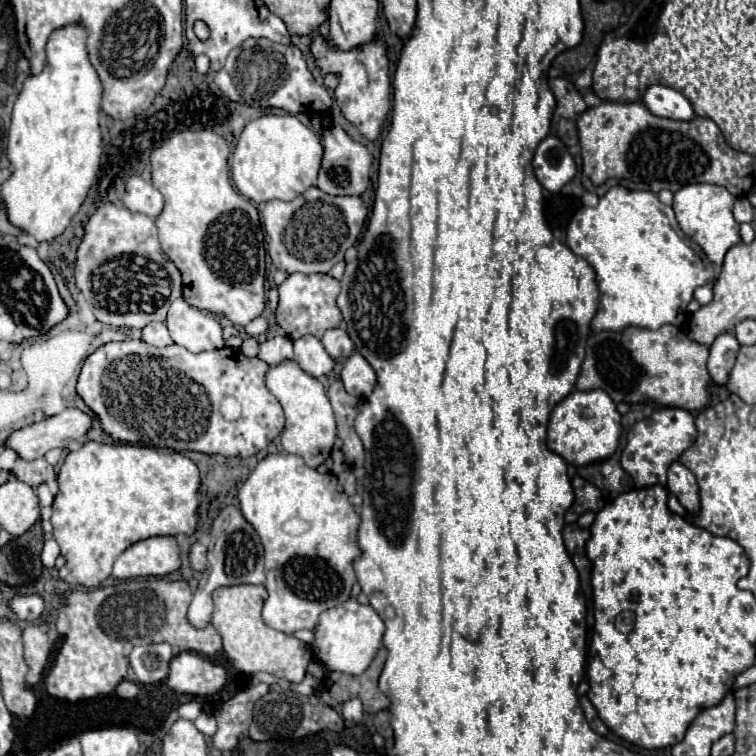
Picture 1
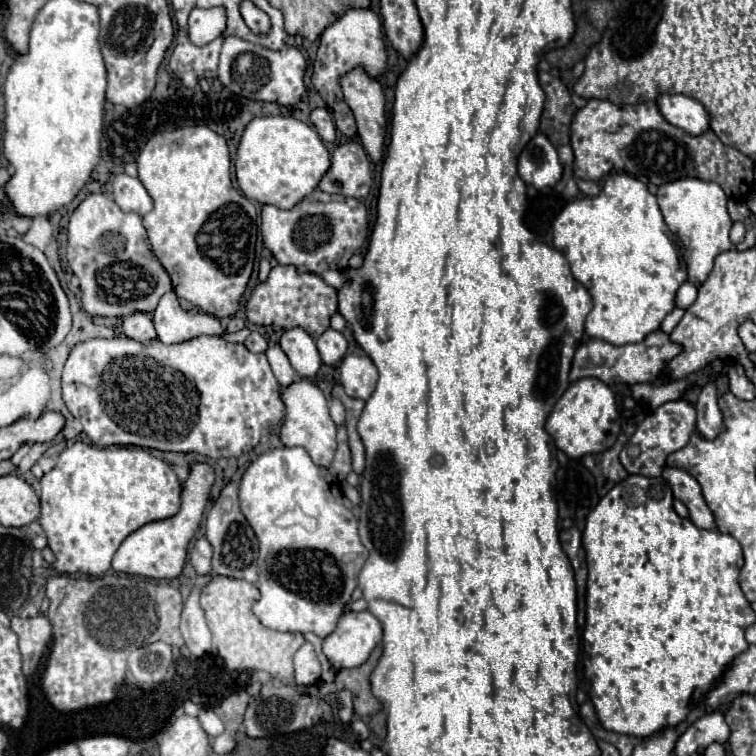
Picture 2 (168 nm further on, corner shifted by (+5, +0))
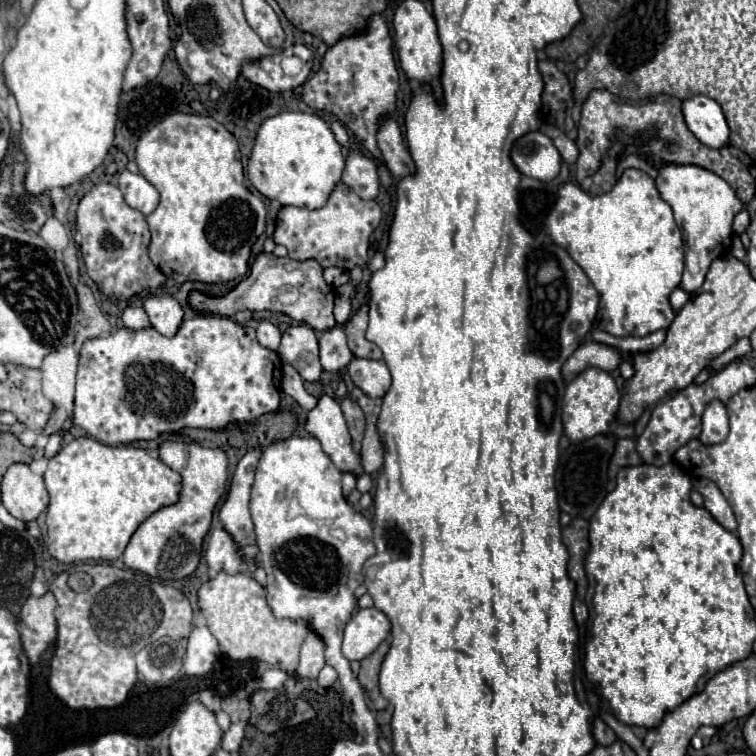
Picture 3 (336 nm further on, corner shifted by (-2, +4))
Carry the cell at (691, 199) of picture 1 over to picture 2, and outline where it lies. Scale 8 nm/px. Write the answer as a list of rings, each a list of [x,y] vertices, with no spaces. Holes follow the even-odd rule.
[[[685,177],[671,183],[663,183],[657,189],[657,203],[661,207],[667,227],[677,239],[681,239],[685,251],[689,253],[687,281],[699,287],[711,273],[713,259],[719,253],[733,249],[733,243],[729,241],[729,229],[733,221],[727,213],[727,195],[717,183]]]

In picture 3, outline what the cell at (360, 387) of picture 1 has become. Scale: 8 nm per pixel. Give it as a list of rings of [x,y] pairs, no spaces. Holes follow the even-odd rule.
[[[354,357],[348,365],[348,375],[368,397],[382,397],[390,387],[390,371],[384,361]]]

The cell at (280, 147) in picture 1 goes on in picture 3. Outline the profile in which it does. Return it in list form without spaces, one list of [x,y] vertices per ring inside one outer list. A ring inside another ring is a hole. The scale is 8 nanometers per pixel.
[[[282,112],[264,119],[258,127],[248,161],[248,179],[264,197],[276,199],[282,205],[318,209],[328,201],[342,171],[342,149],[336,143],[330,125],[318,115]]]

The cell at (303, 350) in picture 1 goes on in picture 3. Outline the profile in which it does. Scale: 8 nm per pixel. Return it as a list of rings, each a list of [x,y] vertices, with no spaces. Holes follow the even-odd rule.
[[[292,325],[284,331],[278,347],[282,361],[290,363],[306,381],[316,381],[322,373],[318,337],[308,325]]]

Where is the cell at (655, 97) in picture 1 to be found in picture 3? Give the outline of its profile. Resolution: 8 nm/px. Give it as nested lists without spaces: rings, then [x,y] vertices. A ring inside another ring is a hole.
[[[694,95],[682,101],[684,119],[688,123],[688,129],[708,147],[718,149],[728,143],[728,125],[724,119],[724,113],[720,105],[706,97],[706,95]]]

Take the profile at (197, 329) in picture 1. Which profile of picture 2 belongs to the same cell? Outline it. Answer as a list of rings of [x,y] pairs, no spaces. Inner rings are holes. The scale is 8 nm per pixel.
[[[173,291],[165,293],[153,313],[153,325],[157,331],[157,339],[163,343],[181,343],[185,339],[193,339],[197,335],[221,335],[231,341],[243,341],[251,331],[245,327],[235,335],[227,335],[217,317],[201,313],[187,313]]]

